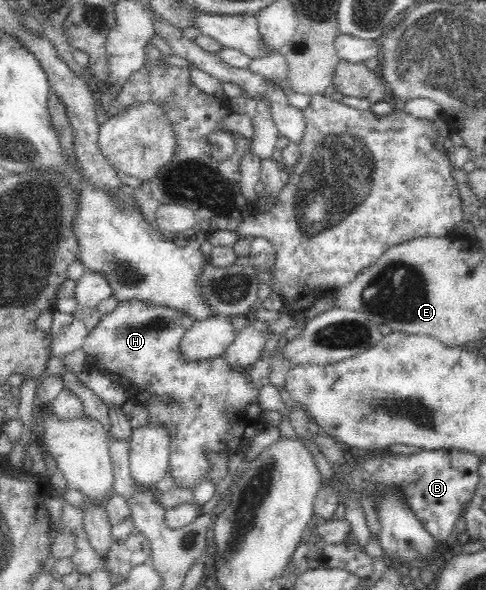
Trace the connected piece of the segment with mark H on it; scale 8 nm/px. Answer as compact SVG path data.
M136 299L120 301L112 312L102 315L90 328L80 348L88 358L86 369L88 372L96 369L108 377L111 384L120 385L124 391L132 392L131 398L136 399L143 391L149 395L145 401L139 402L147 411L146 425L164 427L168 433L167 476L173 481L174 487L190 490L208 479L211 466L206 458L208 452L217 452L227 457L232 452L245 452L254 437L269 426L263 419L264 411L258 400L259 388L253 385L249 375L252 364L246 366L244 370L239 370L232 368L223 355L206 360L182 358L182 338L195 322L195 318L187 312L171 306Z

